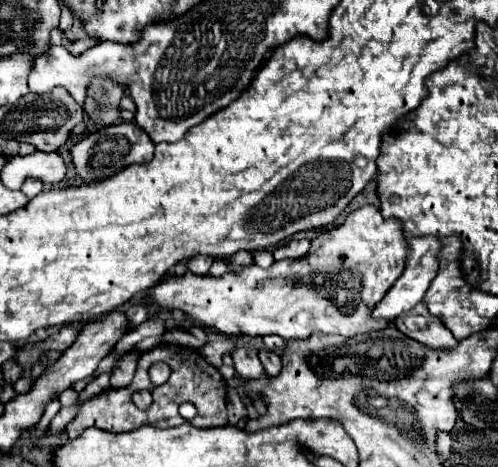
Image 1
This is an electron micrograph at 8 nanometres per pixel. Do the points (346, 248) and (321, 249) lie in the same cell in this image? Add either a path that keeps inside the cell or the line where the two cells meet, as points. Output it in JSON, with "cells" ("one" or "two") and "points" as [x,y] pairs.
{"cells":"one","points":[[333,246]]}

